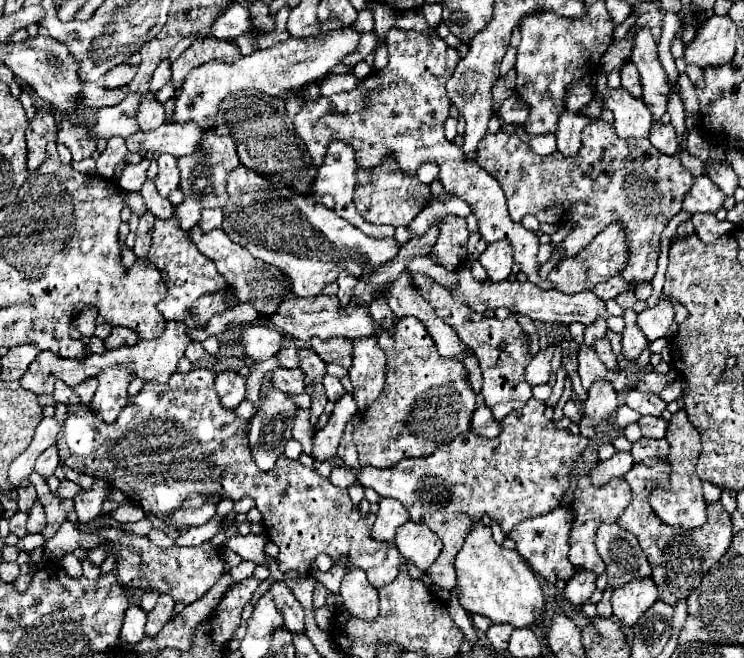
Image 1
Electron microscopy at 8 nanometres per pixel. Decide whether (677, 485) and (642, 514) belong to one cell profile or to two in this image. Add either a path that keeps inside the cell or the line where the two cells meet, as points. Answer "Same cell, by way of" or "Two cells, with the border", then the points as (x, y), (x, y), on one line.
Two cells, with the border (669, 468), (667, 486), (657, 484), (649, 494), (652, 511), (654, 511), (656, 517), (660, 518), (660, 521), (664, 522)

